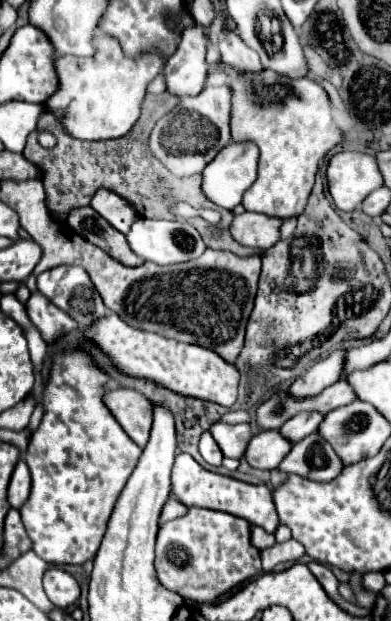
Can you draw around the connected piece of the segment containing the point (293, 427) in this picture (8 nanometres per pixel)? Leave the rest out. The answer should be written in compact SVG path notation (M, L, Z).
M302 412L302 414L290 418L290 420L284 424L284 426L280 428L280 434L282 434L288 442L296 444L296 442L302 440L304 436L316 432L316 428L318 428L318 424L322 422L322 418L324 418L324 416L322 416L322 414L316 414L316 412Z

